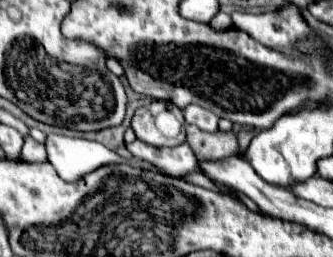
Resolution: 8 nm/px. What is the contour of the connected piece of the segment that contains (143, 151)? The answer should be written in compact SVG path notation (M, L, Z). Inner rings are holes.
M139 139L129 143L127 149L133 153L133 157L153 163L157 169L171 173L173 177L195 171L197 163L193 161L193 151L187 143L177 147L149 147L147 143L141 143Z

